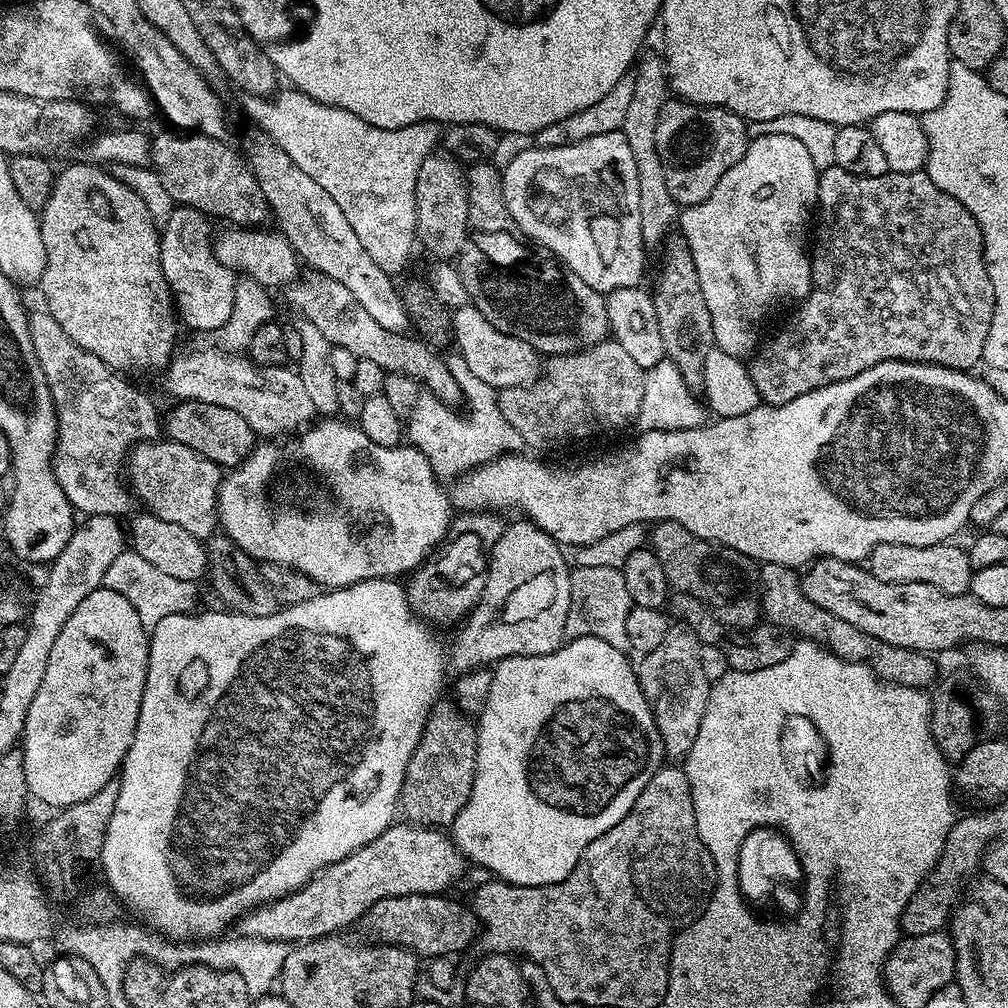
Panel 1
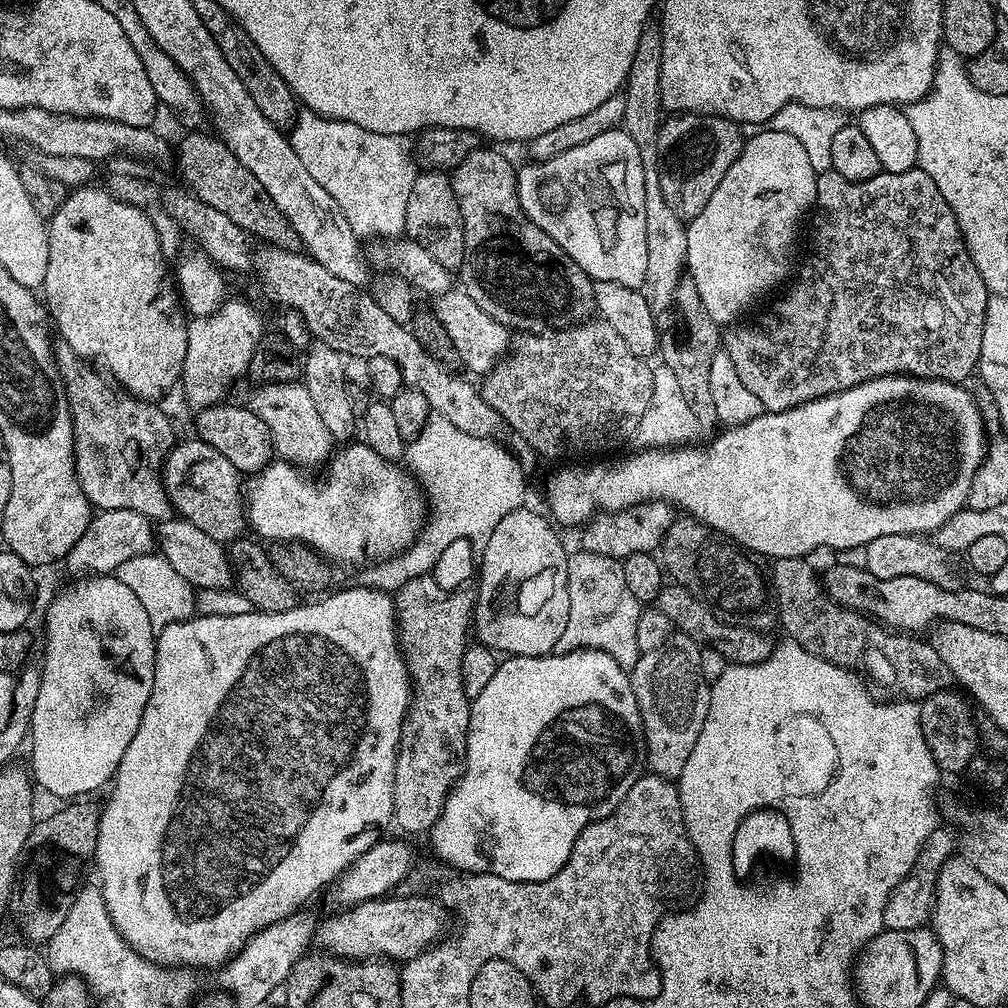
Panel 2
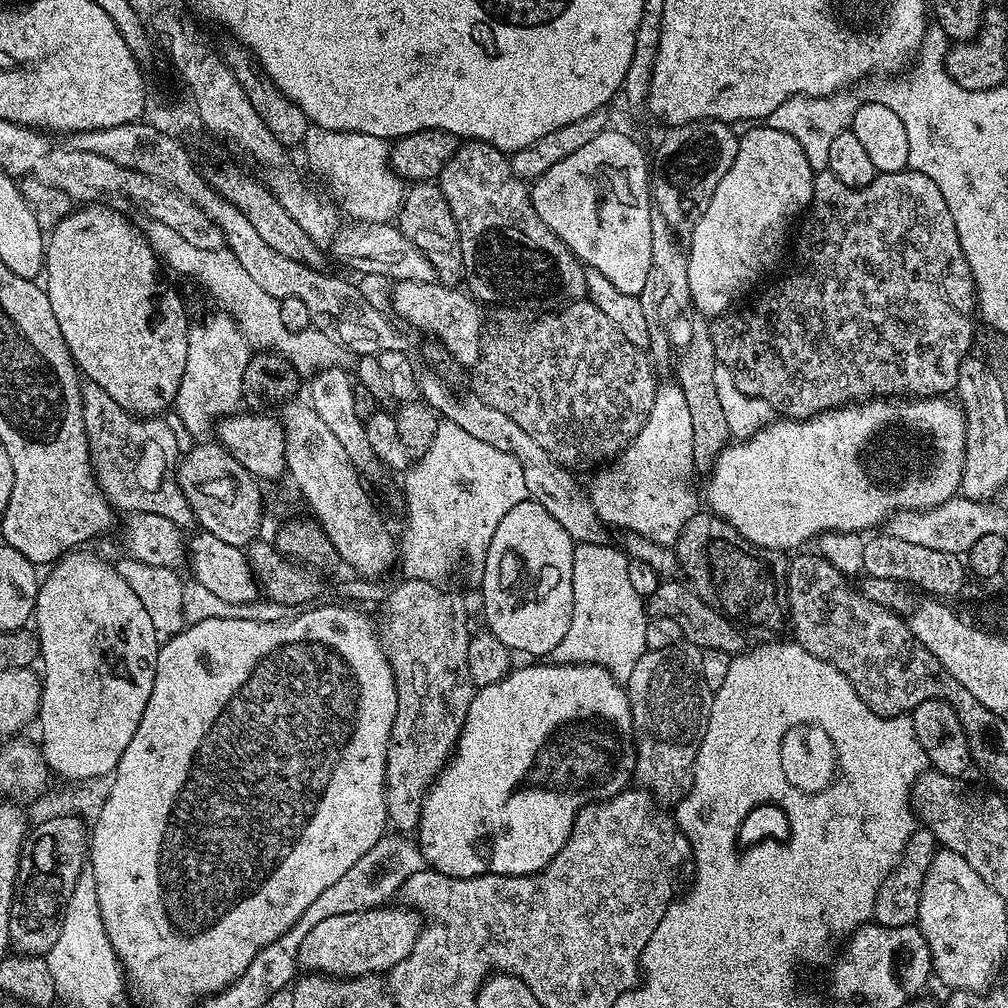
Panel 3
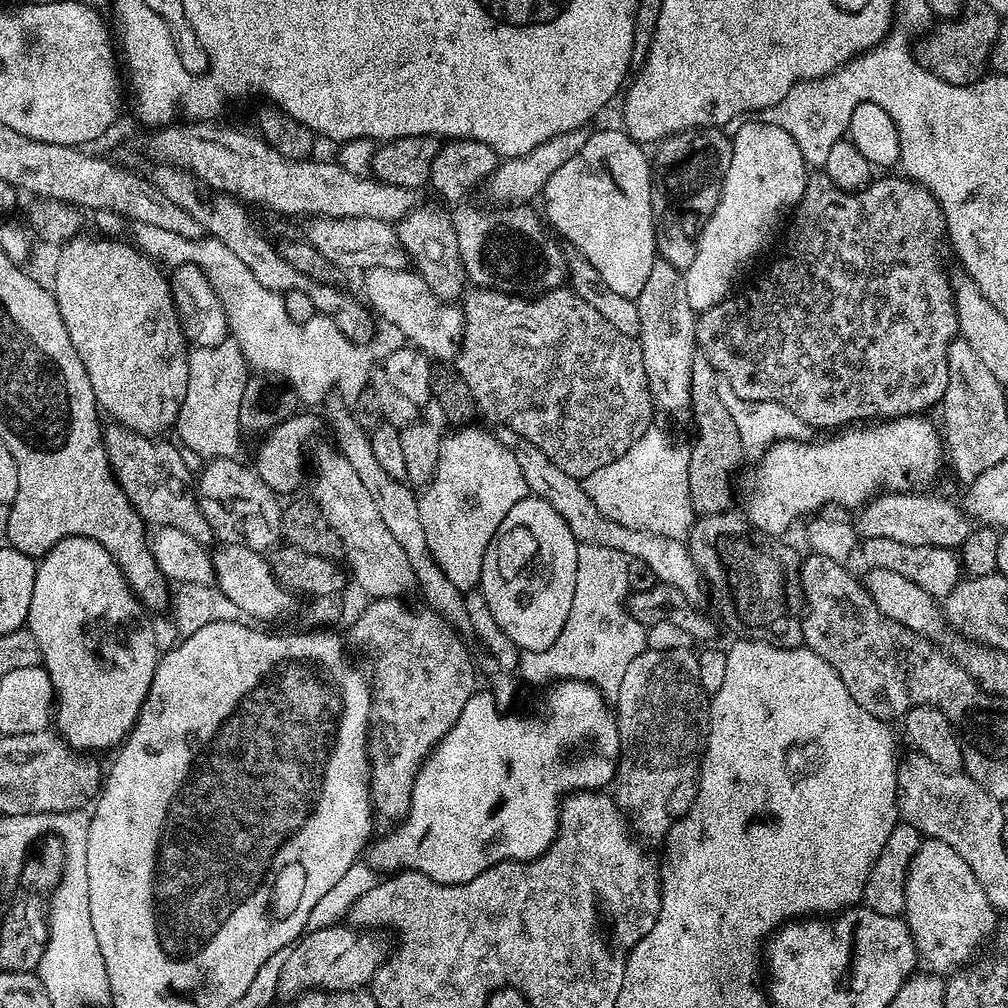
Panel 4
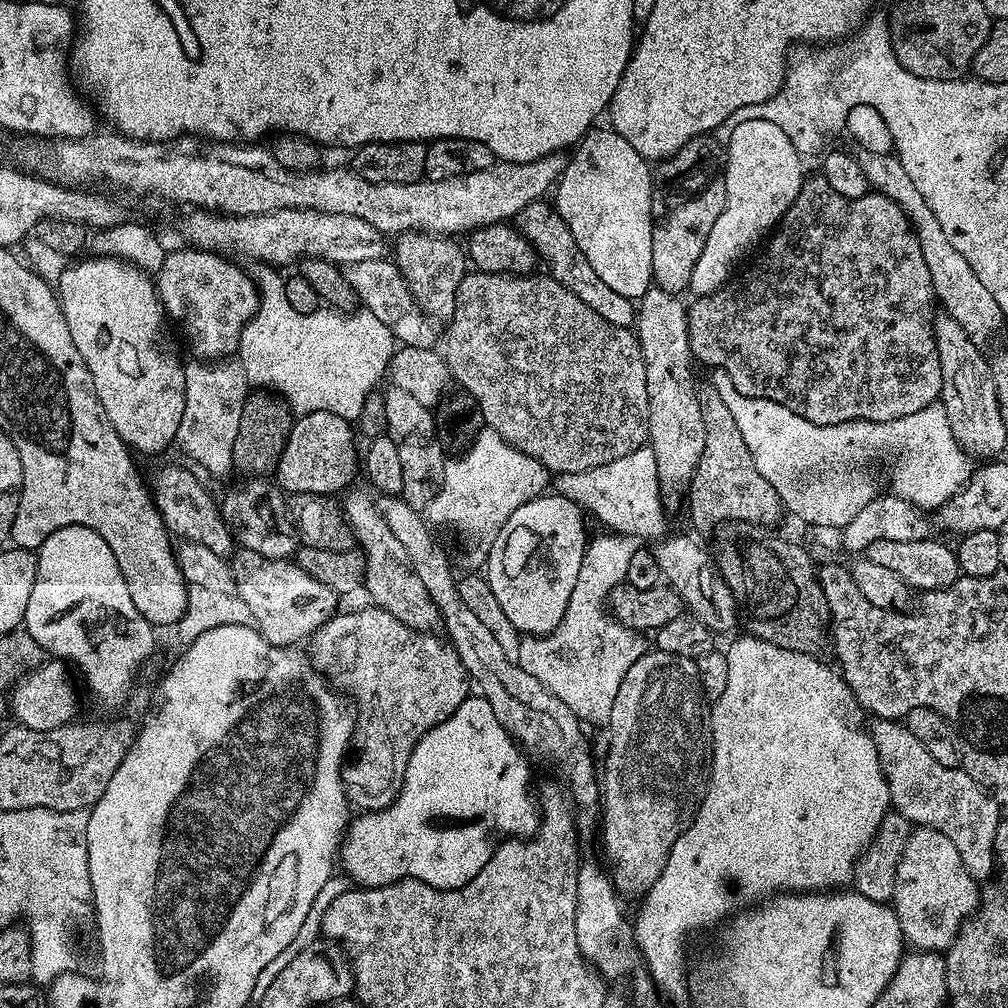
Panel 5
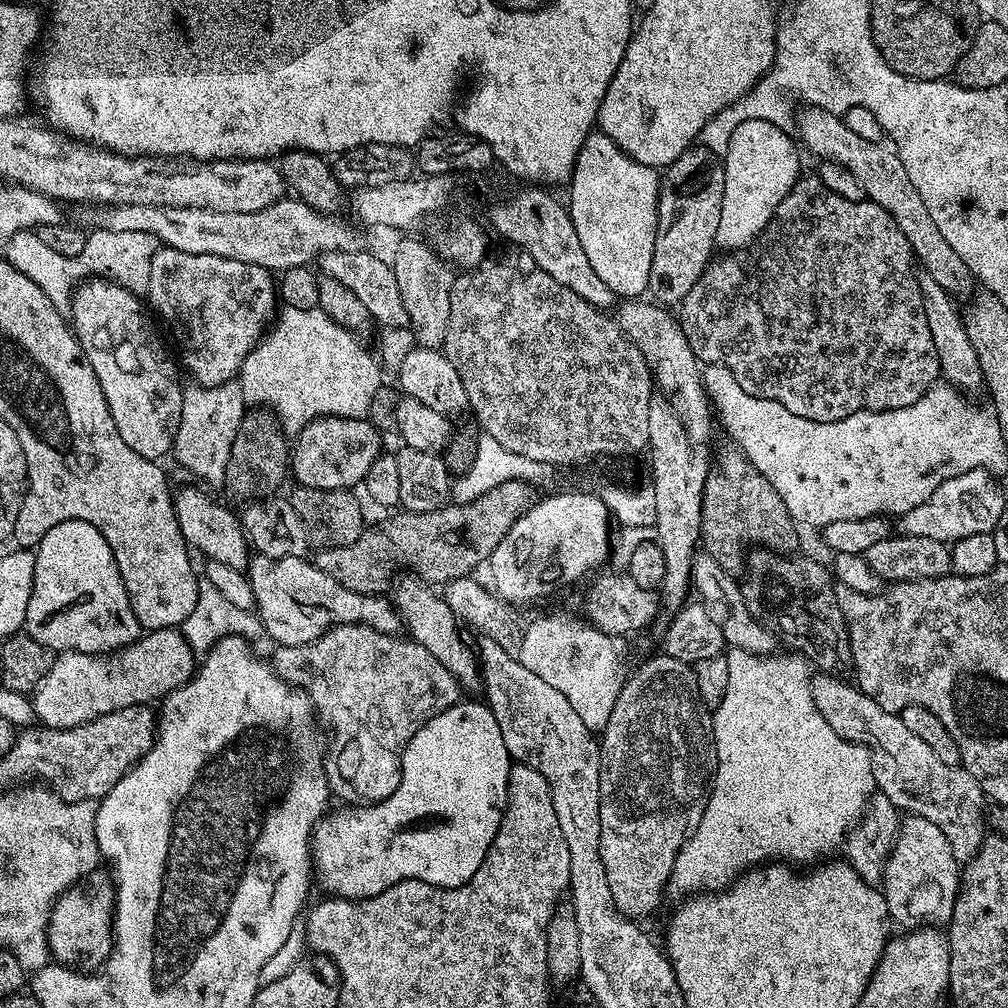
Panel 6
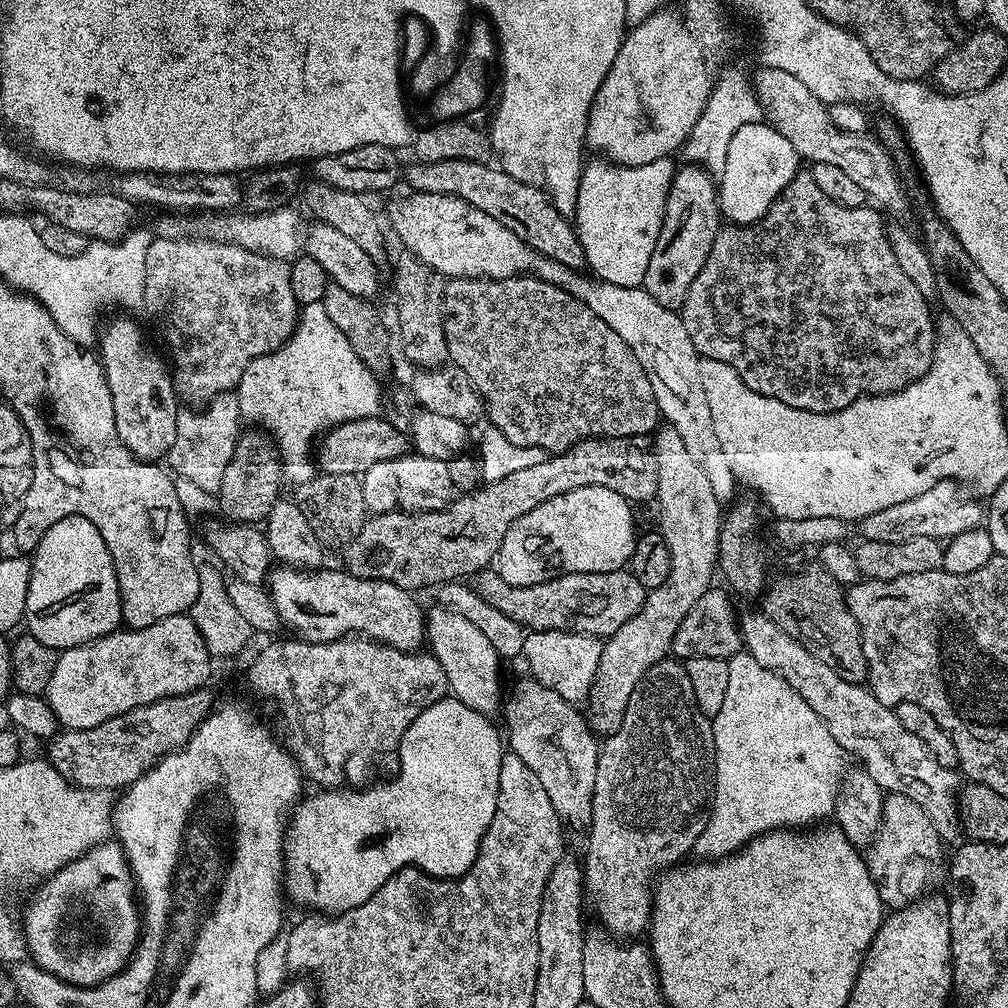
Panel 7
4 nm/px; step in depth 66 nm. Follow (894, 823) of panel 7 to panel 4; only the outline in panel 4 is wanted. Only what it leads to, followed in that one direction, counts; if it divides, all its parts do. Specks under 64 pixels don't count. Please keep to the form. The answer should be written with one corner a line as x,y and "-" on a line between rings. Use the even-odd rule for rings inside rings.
925,839
921,843
918,854
914,854
914,858
908,864
902,918
908,923
908,929
916,943
917,957
923,963
925,960
929,964
925,965
936,974
951,974
956,969
964,967
985,947
986,941
998,927
998,913
992,907
990,898
986,898
986,890
978,886
974,870
970,870
970,866
962,862
962,857
951,846
946,846
946,842
930,839

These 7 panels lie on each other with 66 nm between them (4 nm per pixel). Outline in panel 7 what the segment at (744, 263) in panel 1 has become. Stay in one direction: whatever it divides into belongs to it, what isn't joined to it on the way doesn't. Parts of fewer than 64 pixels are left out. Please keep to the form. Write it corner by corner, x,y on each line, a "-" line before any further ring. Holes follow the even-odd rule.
761,122
738,126
726,150
726,162
721,171
724,173
718,176
721,217
732,226
756,224
801,168
801,158
792,143
782,138
771,124

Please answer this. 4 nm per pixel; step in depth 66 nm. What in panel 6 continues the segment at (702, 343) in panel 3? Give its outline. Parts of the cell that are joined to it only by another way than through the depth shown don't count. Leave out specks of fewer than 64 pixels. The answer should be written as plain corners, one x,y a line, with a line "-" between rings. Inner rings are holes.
727,446
716,456
716,464
711,465
706,484
704,497
702,498
702,522
700,523
700,539
703,551
722,570
733,574
743,573
746,563
746,549
748,540
760,540
756,542
768,542
764,540
788,540
792,536
794,521
786,506
776,497
776,491
766,482
766,478
744,456
743,452
735,446

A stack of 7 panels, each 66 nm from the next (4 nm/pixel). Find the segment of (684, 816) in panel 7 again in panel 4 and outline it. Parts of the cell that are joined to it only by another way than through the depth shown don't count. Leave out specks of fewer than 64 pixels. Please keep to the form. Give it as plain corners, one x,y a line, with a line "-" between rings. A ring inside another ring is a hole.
691,647
674,650
645,650
630,662
622,686
614,698
614,711
620,731
620,765
614,781
614,799
628,817
637,837
663,841
676,821
690,810
700,789
700,761
708,742
710,696
698,682
698,655

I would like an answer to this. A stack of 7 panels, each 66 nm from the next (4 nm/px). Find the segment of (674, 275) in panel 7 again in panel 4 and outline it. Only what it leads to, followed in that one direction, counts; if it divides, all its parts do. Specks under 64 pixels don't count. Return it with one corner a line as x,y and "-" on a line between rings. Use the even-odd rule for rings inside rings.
691,128
688,132
669,136
656,150
656,156
654,152
650,160
652,166
652,223
656,225
656,251
659,259
683,270
690,266
690,262
694,262
696,239
700,236
705,219
710,214
714,214
714,206
718,206
720,201
726,170
730,166
732,157
732,142
728,133
720,128

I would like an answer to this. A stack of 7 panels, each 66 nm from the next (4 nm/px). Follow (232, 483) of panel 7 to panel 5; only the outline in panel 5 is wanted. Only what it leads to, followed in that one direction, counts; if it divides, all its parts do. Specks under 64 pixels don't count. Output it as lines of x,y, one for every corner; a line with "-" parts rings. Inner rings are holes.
271,390
249,391
242,406
238,434
234,440
232,468
244,478
264,478
275,473
294,423
294,413
285,400

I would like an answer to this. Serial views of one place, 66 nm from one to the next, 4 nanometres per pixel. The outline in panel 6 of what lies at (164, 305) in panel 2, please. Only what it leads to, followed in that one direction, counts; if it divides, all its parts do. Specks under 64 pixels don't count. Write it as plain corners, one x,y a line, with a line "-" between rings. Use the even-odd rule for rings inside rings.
89,278
73,291
70,324
90,366
94,366
94,374
98,374
102,394
106,394
106,406
110,406
110,414
114,418
114,426
118,426
118,434
122,434
122,442
126,442
134,454
160,462
175,446
175,435
182,420
185,385
180,384
181,369
173,353
171,356
167,346
160,341
151,319
153,317
146,311
145,301
112,280

